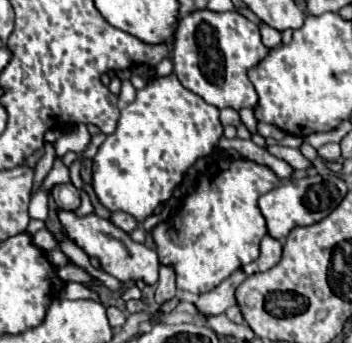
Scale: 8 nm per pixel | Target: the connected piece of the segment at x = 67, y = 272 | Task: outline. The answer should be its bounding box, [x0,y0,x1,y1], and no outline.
[55,265,93,283]

